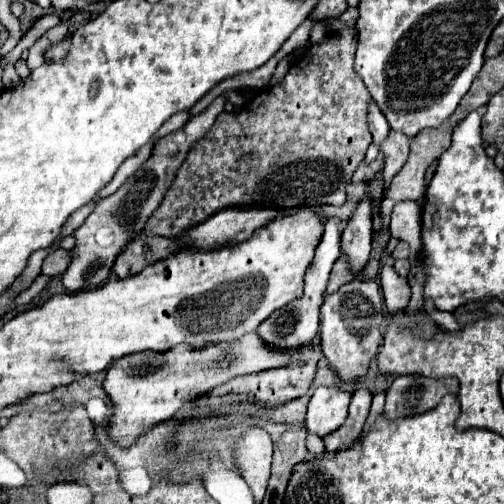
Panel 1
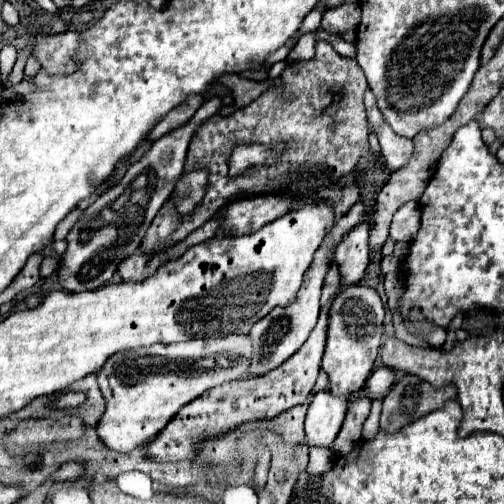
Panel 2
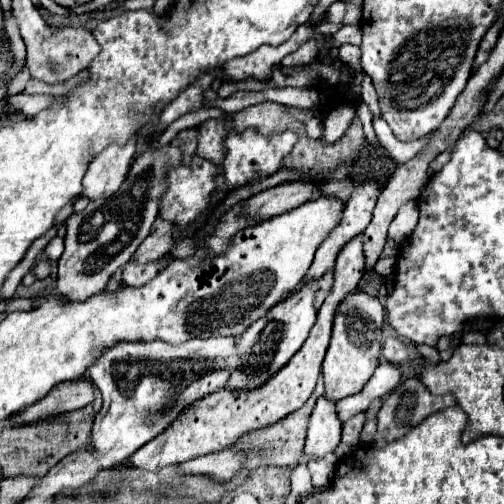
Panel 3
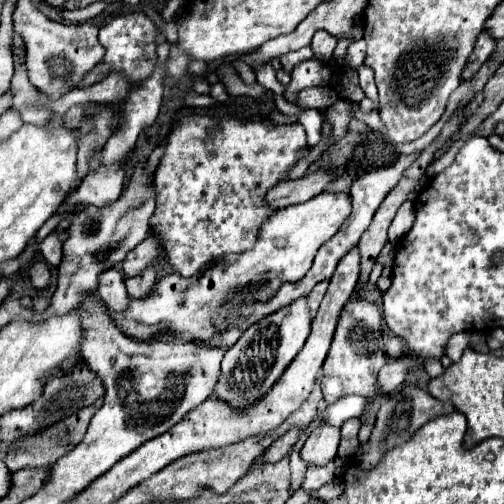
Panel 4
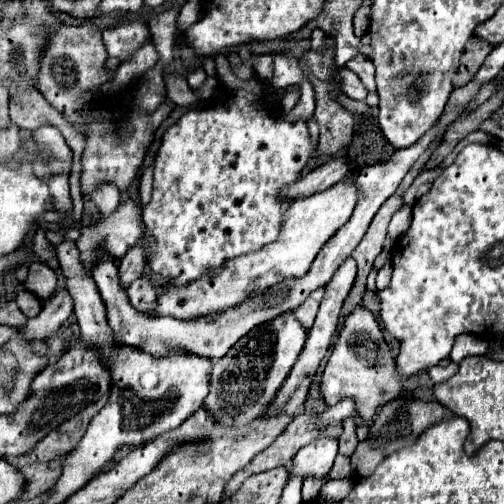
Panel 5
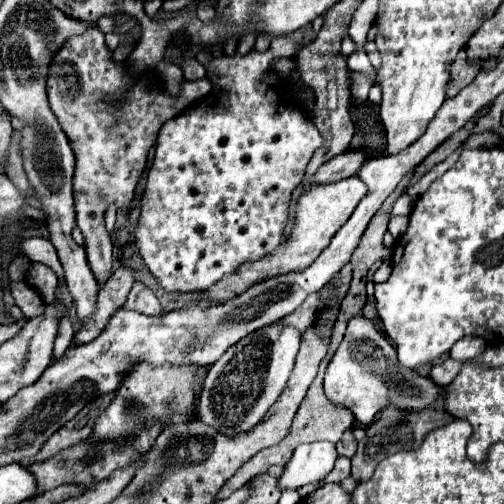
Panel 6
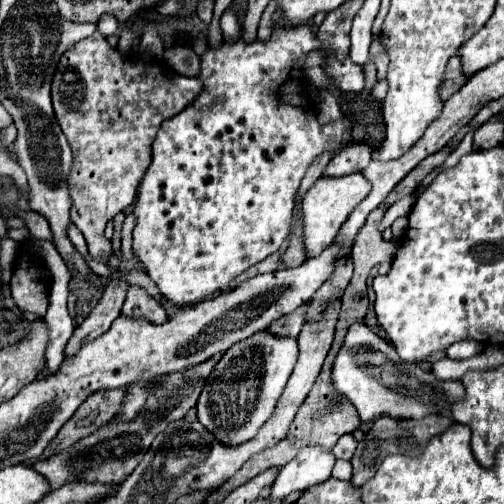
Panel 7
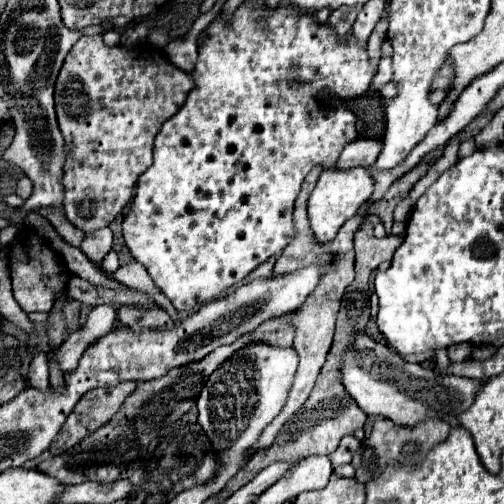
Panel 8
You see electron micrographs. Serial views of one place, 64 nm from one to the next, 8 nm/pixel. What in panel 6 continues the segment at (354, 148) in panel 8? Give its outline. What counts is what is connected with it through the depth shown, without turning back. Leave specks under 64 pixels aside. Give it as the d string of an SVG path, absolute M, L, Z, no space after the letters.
M344 152L344 154L338 154L336 158L328 160L326 164L322 164L322 166L318 168L318 172L316 172L316 176L312 178L312 184L310 184L308 188L312 188L312 186L322 186L322 184L330 184L330 182L338 182L338 180L344 180L344 178L350 178L352 174L356 174L356 172L360 170L360 166L362 166L364 162L366 162L366 160L364 160L364 154L362 154L362 152Z

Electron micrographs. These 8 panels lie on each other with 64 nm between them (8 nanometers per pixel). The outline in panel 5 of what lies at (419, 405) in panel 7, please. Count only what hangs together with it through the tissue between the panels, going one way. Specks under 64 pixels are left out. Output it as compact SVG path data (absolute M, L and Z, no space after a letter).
M358 304L344 320L344 326L338 334L336 344L332 346L332 354L328 358L328 364L322 374L320 390L328 406L336 404L342 398L354 398L358 404L358 416L364 420L370 420L378 406L398 398L402 390L414 392L418 388L416 382L410 378L398 378L394 372L394 358L392 352L382 336L380 324L376 316L362 304Z

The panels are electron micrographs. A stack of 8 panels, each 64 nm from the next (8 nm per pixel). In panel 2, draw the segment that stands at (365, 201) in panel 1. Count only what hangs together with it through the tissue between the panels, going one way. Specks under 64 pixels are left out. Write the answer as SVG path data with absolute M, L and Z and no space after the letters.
M362 220L336 246L334 260L338 262L340 274L344 280L340 290L350 284L356 284L362 278L362 274L368 266L368 256L370 256L368 234L370 234L370 224L368 224L368 220Z

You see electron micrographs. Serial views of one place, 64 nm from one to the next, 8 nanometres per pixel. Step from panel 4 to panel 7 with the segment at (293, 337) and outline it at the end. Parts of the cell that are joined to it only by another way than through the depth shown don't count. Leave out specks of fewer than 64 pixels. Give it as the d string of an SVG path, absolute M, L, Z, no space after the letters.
M260 330L250 338L236 342L226 354L222 354L204 384L196 404L198 420L216 436L216 440L228 446L254 438L258 428L272 416L272 410L294 370L296 358L296 338L276 336L268 330Z

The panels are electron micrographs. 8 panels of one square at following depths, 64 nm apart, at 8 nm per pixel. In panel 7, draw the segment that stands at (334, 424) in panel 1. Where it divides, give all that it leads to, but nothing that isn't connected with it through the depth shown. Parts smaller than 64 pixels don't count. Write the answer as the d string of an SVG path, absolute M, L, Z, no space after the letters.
M304 446L296 458L292 458L286 466L282 466L276 482L272 484L270 498L282 500L292 492L308 490L316 484L322 484L330 478L336 458L328 448Z

